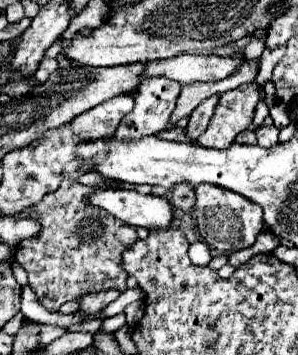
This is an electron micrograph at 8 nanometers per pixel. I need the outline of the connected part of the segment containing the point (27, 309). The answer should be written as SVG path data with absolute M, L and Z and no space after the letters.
M25 287L23 295L21 295L21 313L29 319L29 321L39 321L39 323L49 323L49 325L57 325L57 327L69 327L73 323L79 323L87 317L79 317L79 315L61 315L57 311L47 311L45 307L41 307L41 303L37 301L35 293Z

